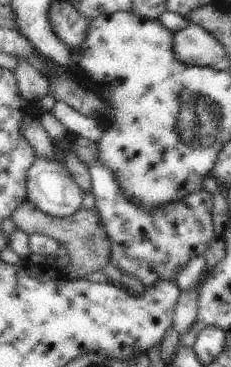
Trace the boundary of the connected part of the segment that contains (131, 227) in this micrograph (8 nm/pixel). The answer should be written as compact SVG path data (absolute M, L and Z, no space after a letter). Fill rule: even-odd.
M99 157L90 168L90 175L90 193L95 198L94 209L99 213L103 231L111 243L109 263L123 273L137 277L146 289L161 279L177 283L177 273L185 267L185 263L197 255L204 255L209 248L215 236L212 221L213 195L205 187L167 208L145 212L124 197L114 174L110 168L104 167Z

